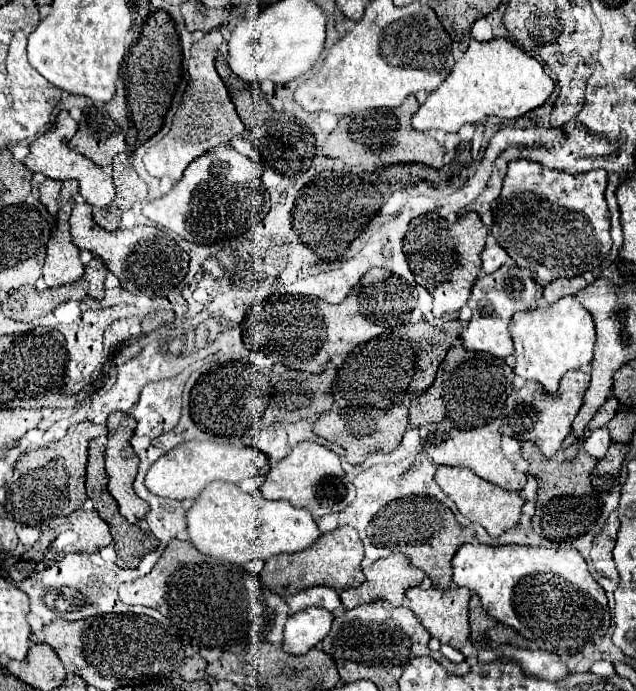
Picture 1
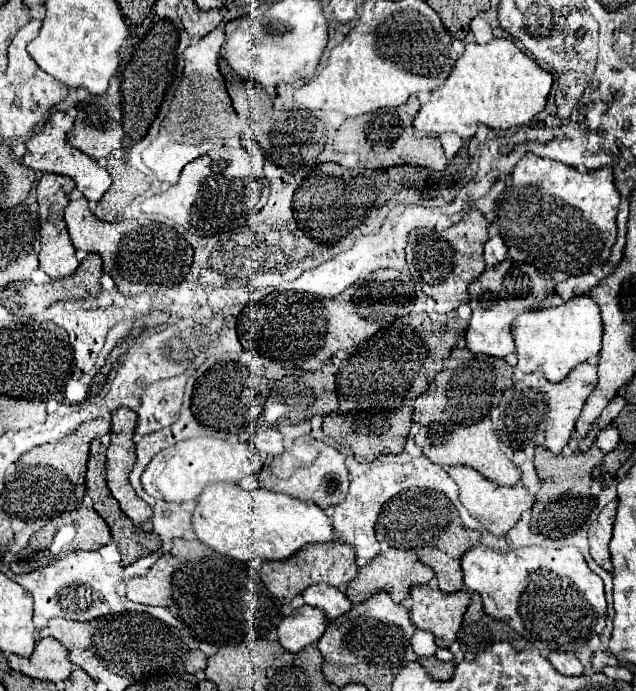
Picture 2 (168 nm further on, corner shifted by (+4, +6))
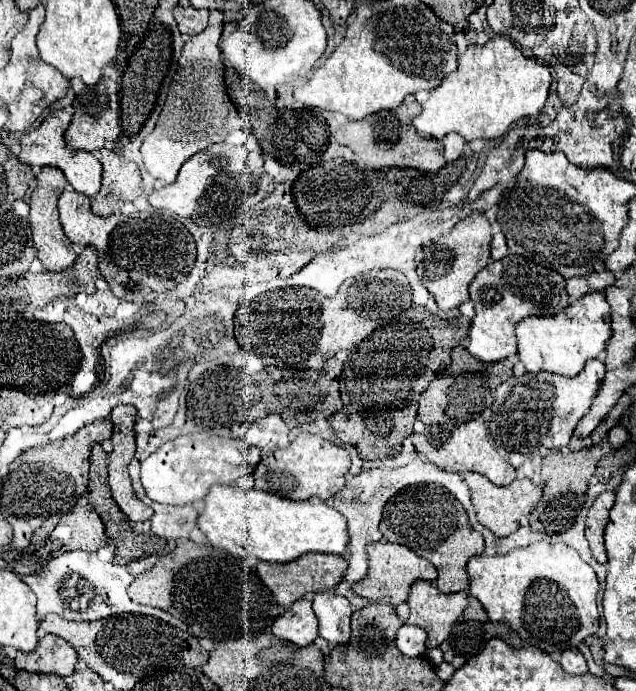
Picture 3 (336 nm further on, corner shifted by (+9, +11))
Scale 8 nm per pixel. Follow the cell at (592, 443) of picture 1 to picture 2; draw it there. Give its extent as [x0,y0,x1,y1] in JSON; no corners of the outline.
[595,427,619,453]

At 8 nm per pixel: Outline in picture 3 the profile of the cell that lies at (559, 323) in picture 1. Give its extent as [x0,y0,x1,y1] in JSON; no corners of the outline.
[516,292,610,376]

